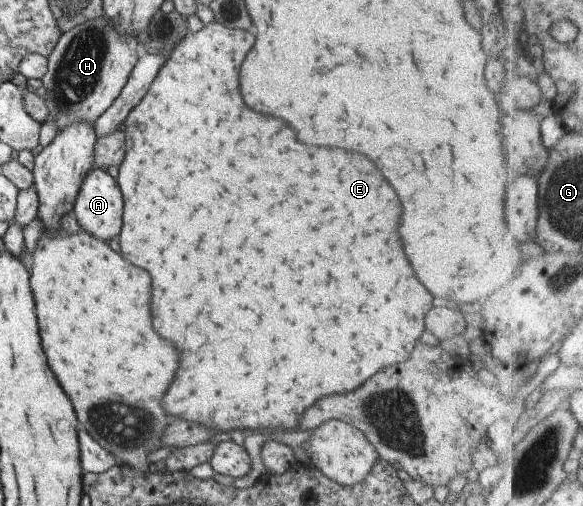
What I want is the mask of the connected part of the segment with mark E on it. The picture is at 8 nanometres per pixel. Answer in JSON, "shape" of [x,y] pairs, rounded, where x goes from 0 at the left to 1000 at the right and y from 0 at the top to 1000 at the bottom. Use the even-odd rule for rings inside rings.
{"shape":[[[367,42],[346,51],[343,61],[319,69],[295,109],[281,117],[281,128],[247,196],[218,227],[218,283],[223,271],[237,275],[226,279],[230,287],[211,310],[213,326],[202,328],[202,350],[197,354],[211,389],[209,457],[202,464],[206,504],[257,540],[257,619],[264,654],[295,682],[305,682],[309,698],[305,737],[278,785],[278,804],[292,820],[319,824],[324,834],[346,838],[353,848],[360,842],[372,856],[508,850],[511,826],[549,785],[607,773],[648,729],[696,713],[727,654],[727,619],[741,607],[741,587],[714,555],[683,472],[679,449],[686,433],[686,397],[638,318],[628,318],[624,306],[604,298],[593,302],[587,294],[525,291],[508,279],[504,259],[484,235],[449,227],[419,208],[408,184],[408,136],[432,85],[436,73],[425,61],[391,57]],[[230,243],[247,251],[237,267],[230,267]]]}

